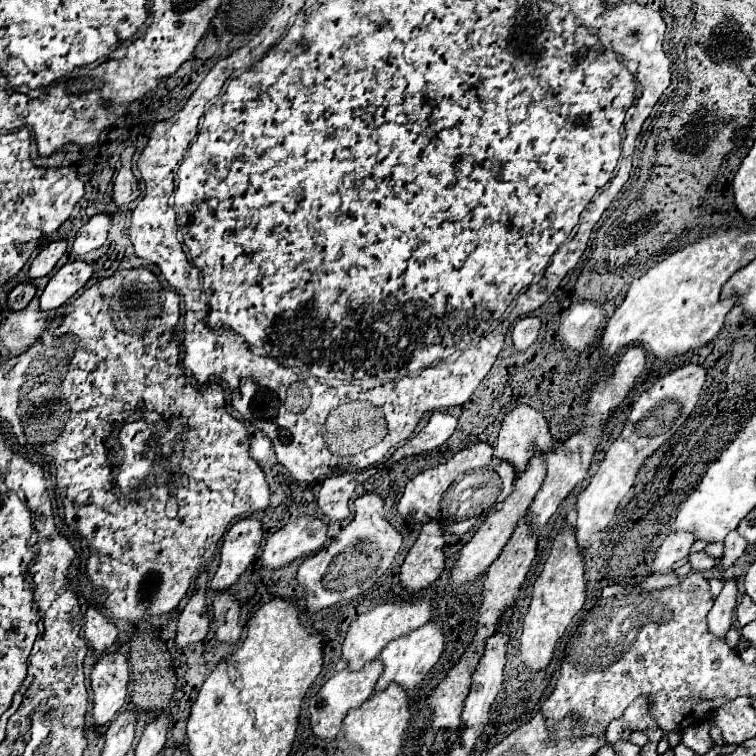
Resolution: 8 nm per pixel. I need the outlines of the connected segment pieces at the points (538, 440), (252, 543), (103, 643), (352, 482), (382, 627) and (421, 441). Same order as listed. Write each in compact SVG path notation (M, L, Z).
M520 404L504 416L494 456L514 464L520 474L534 456L536 448L550 452L552 444L552 434L548 432L548 422L544 416L534 408Z
M256 518L238 520L224 536L220 550L220 564L210 582L212 590L224 592L228 590L240 574L254 560L262 540L262 522Z
M90 606L86 612L84 636L92 644L92 648L98 654L102 654L104 650L108 650L114 644L114 640L118 636L118 628L114 622L108 622L106 616L96 606Z
M340 474L326 478L318 494L318 506L324 512L324 516L336 520L348 518L350 516L348 502L356 484L358 484L356 474Z
M418 600L412 604L382 604L376 606L374 610L362 614L358 620L354 620L350 624L350 630L346 634L346 640L342 644L342 658L346 658L348 668L352 670L360 670L364 664L372 662L374 658L380 656L382 648L404 636L406 632L412 632L414 628L420 628L422 624L426 624L432 618L432 602L430 600Z
M434 412L430 416L430 422L426 424L426 428L396 450L396 460L404 458L404 456L428 452L428 450L444 444L456 430L456 424L458 424L458 420L454 416L444 414L444 412Z

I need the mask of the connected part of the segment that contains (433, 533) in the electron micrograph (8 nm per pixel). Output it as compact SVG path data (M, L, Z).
M438 520L426 522L400 568L402 586L410 592L430 586L444 570L444 544L442 524Z

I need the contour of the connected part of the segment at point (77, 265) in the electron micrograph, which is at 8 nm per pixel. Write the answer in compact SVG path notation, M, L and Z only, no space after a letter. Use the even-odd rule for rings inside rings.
M82 260L64 264L50 278L44 294L40 296L40 310L54 310L54 308L62 306L68 298L72 298L80 288L86 286L86 282L90 280L92 274L94 274L92 266Z

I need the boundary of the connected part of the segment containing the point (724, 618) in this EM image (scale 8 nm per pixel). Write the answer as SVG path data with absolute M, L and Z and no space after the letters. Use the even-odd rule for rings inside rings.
M726 578L724 580L724 588L718 594L710 614L708 614L708 626L710 632L724 638L726 632L732 626L732 614L736 610L738 604L738 586L736 586L736 578Z

